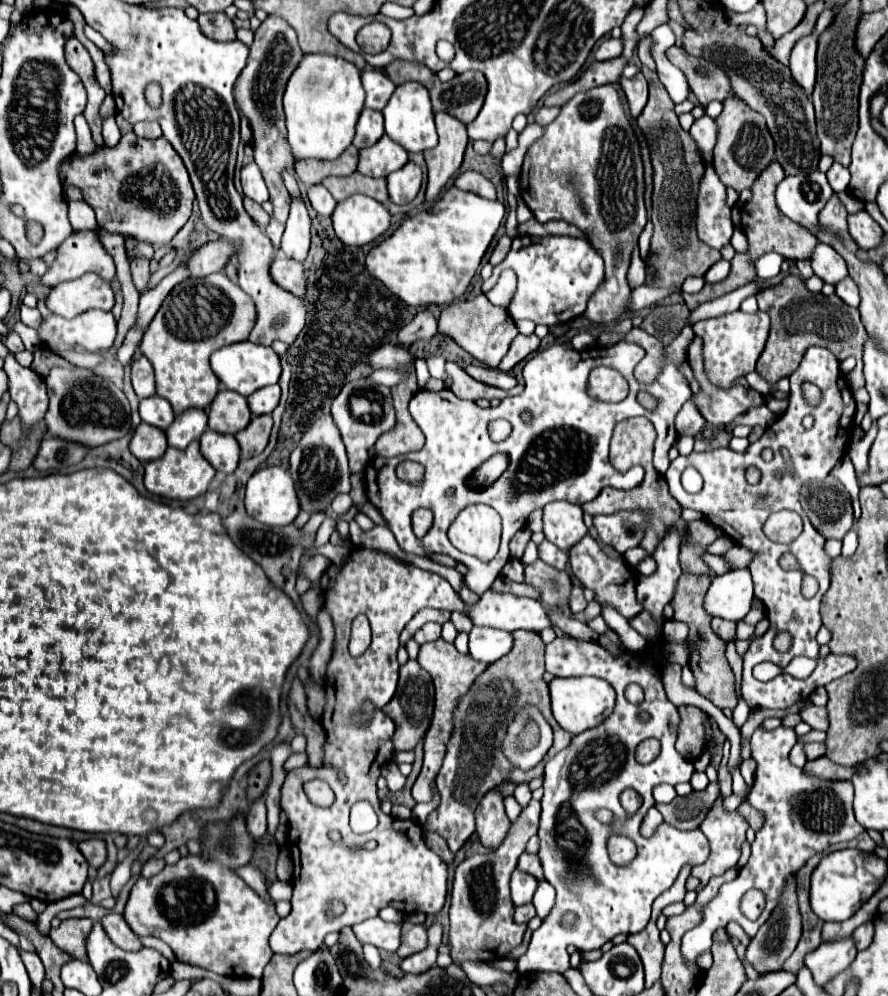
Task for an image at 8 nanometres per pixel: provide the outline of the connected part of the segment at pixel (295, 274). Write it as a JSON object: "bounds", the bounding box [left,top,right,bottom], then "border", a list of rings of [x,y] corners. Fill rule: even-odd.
{"bounds":[271,256,307,296],"border":[[[277,256],[271,264],[271,276],[275,278],[275,282],[279,282],[279,286],[291,290],[295,296],[305,296],[307,280],[303,274],[303,264],[285,256]]]}

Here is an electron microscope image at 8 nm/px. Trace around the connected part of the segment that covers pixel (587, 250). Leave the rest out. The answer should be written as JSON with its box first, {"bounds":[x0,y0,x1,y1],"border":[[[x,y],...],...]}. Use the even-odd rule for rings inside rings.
{"bounds":[481,236,603,318],"border":[[[517,236],[505,260],[493,268],[493,276],[483,282],[481,290],[487,292],[495,286],[503,270],[515,270],[519,284],[517,294],[509,306],[511,318],[529,318],[529,308],[551,308],[557,318],[575,318],[585,312],[589,298],[603,282],[603,258],[583,238],[571,236]]]}

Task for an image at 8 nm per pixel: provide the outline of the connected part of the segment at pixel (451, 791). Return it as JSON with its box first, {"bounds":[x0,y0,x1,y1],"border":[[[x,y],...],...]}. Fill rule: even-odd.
{"bounds":[423,630,571,852],"border":[[[515,630],[511,652],[505,654],[503,658],[499,658],[497,662],[489,664],[483,670],[483,674],[477,676],[477,680],[473,682],[469,692],[465,692],[457,700],[453,734],[447,742],[447,756],[445,756],[441,772],[437,776],[437,788],[441,788],[441,804],[435,812],[431,812],[427,816],[427,822],[423,824],[425,830],[439,832],[447,840],[451,852],[457,852],[469,840],[469,836],[475,832],[475,808],[479,806],[481,798],[491,788],[495,788],[503,782],[521,784],[521,782],[531,782],[533,778],[541,778],[545,764],[571,742],[571,734],[567,734],[567,730],[563,730],[551,714],[549,686],[543,680],[543,674],[545,674],[543,652],[545,652],[545,644],[537,632]],[[525,704],[539,706],[539,710],[543,712],[543,716],[547,718],[547,722],[551,724],[551,728],[555,732],[555,742],[547,754],[547,758],[543,758],[543,762],[539,762],[539,766],[535,766],[533,770],[527,770],[527,772],[515,770],[499,750],[503,730],[515,716],[515,710],[519,710]]]}

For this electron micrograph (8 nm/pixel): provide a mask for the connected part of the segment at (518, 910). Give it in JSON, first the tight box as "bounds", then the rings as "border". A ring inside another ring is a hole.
{"bounds":[515,904,535,924],"border":[[[523,904],[523,906],[515,906],[515,922],[519,924],[527,924],[531,918],[535,916],[535,908],[533,904]]]}

